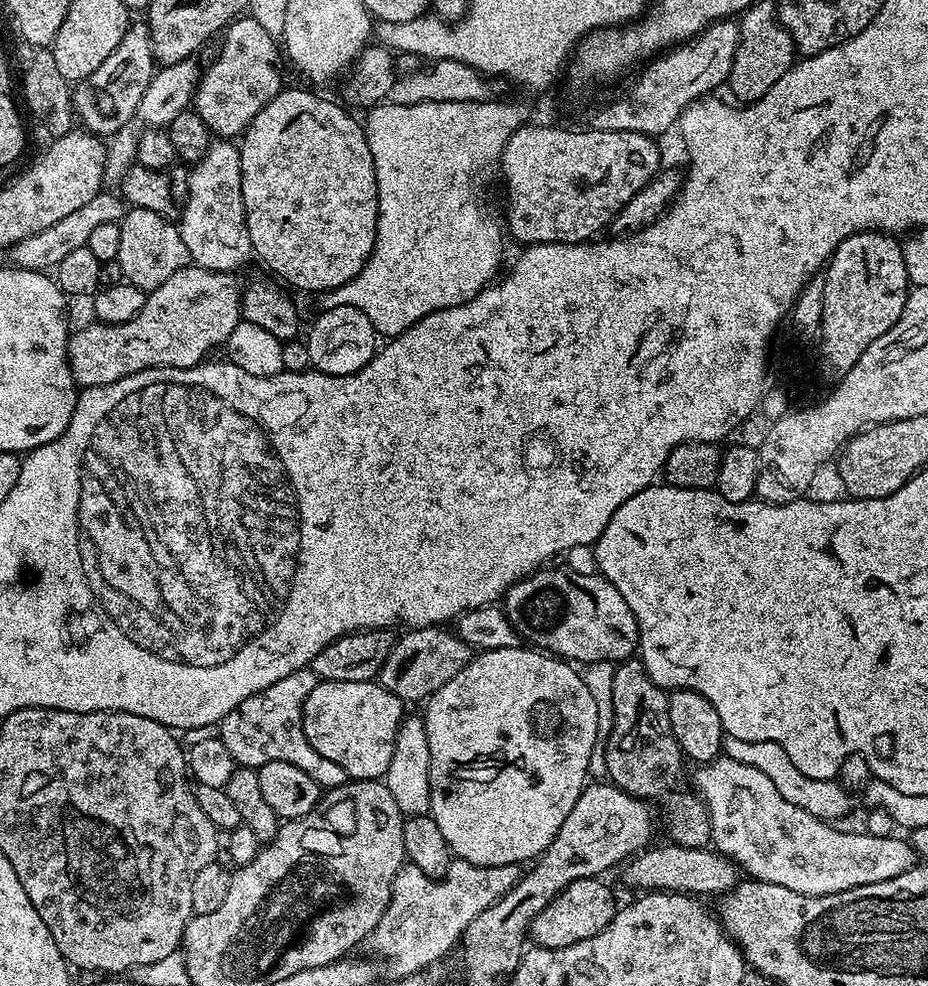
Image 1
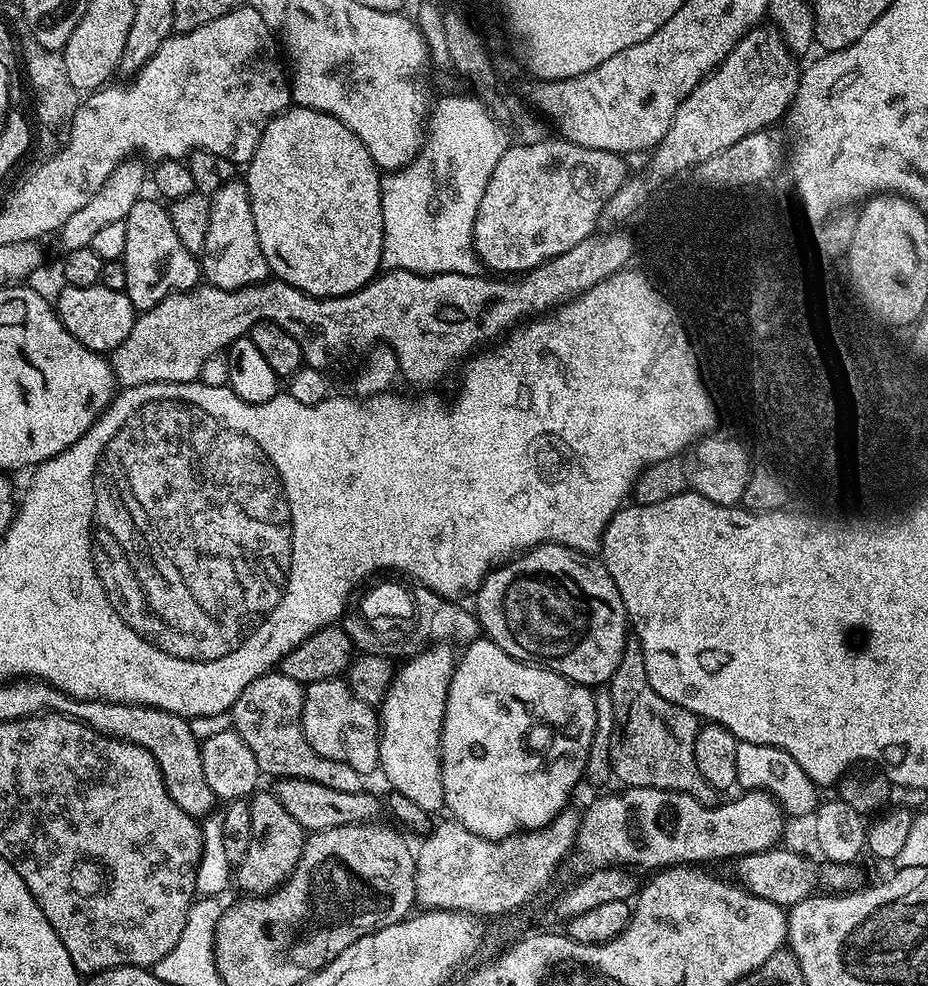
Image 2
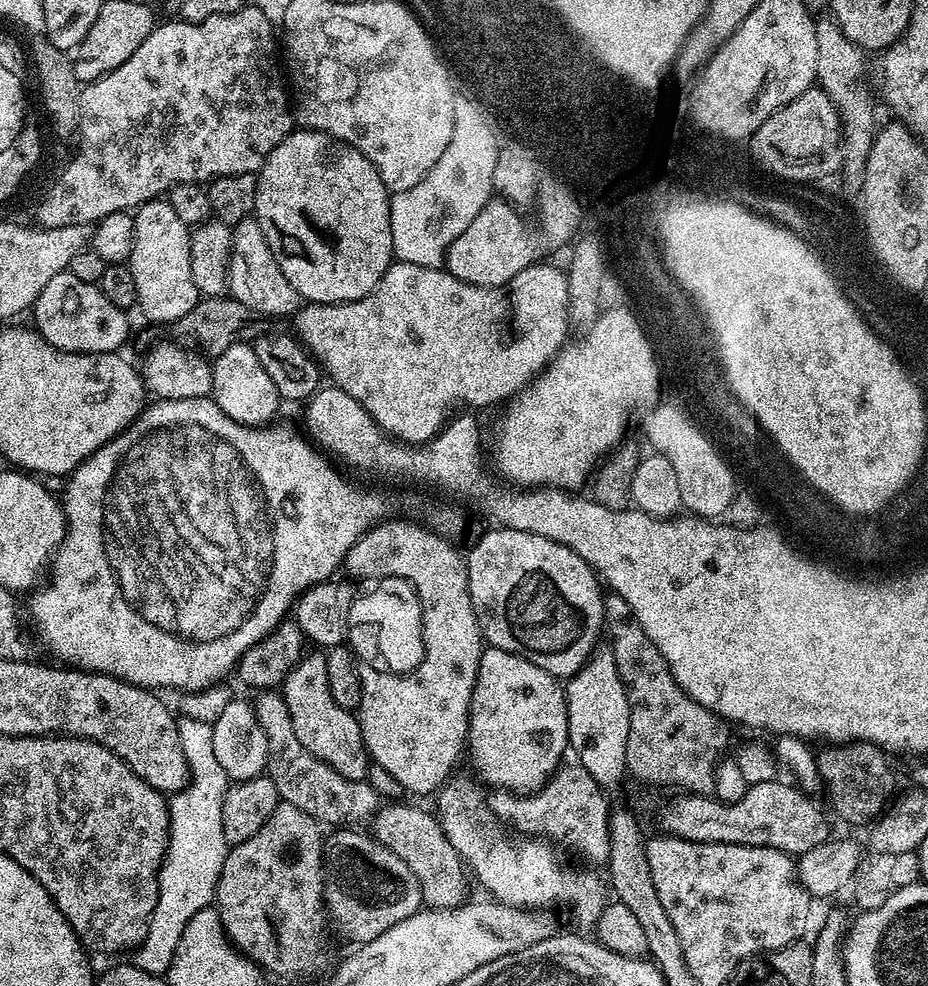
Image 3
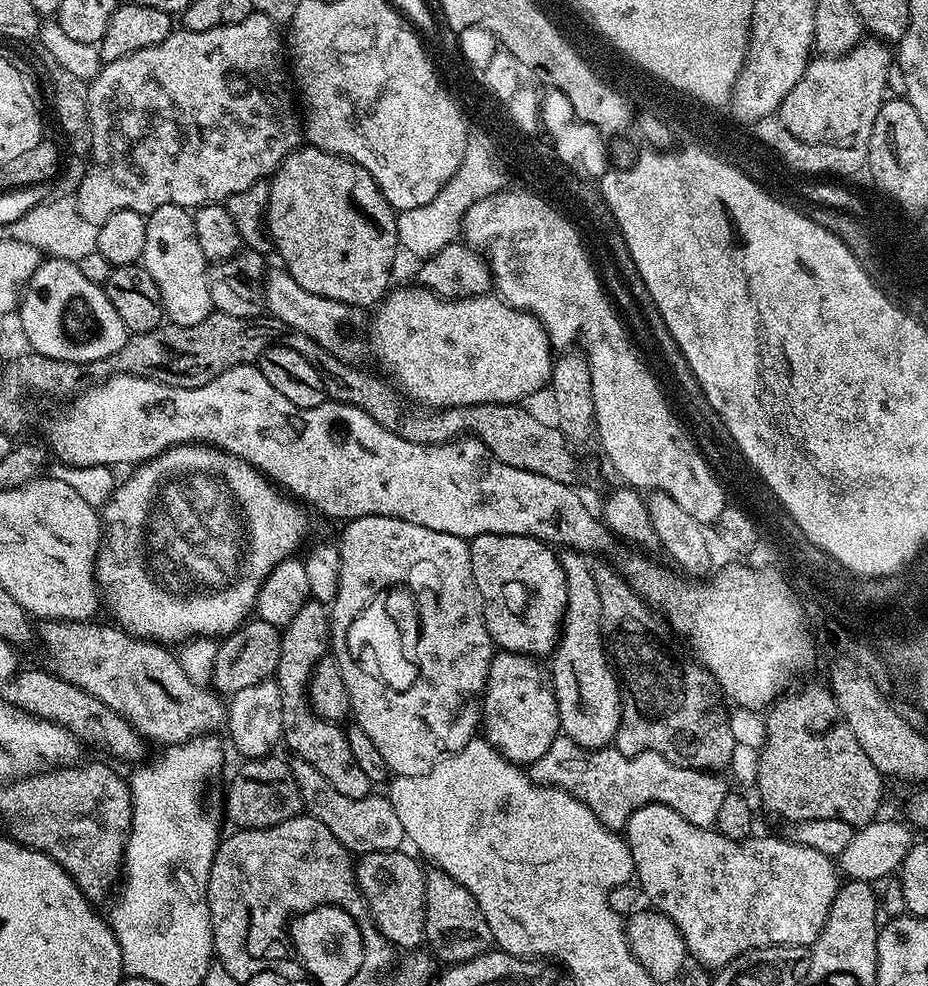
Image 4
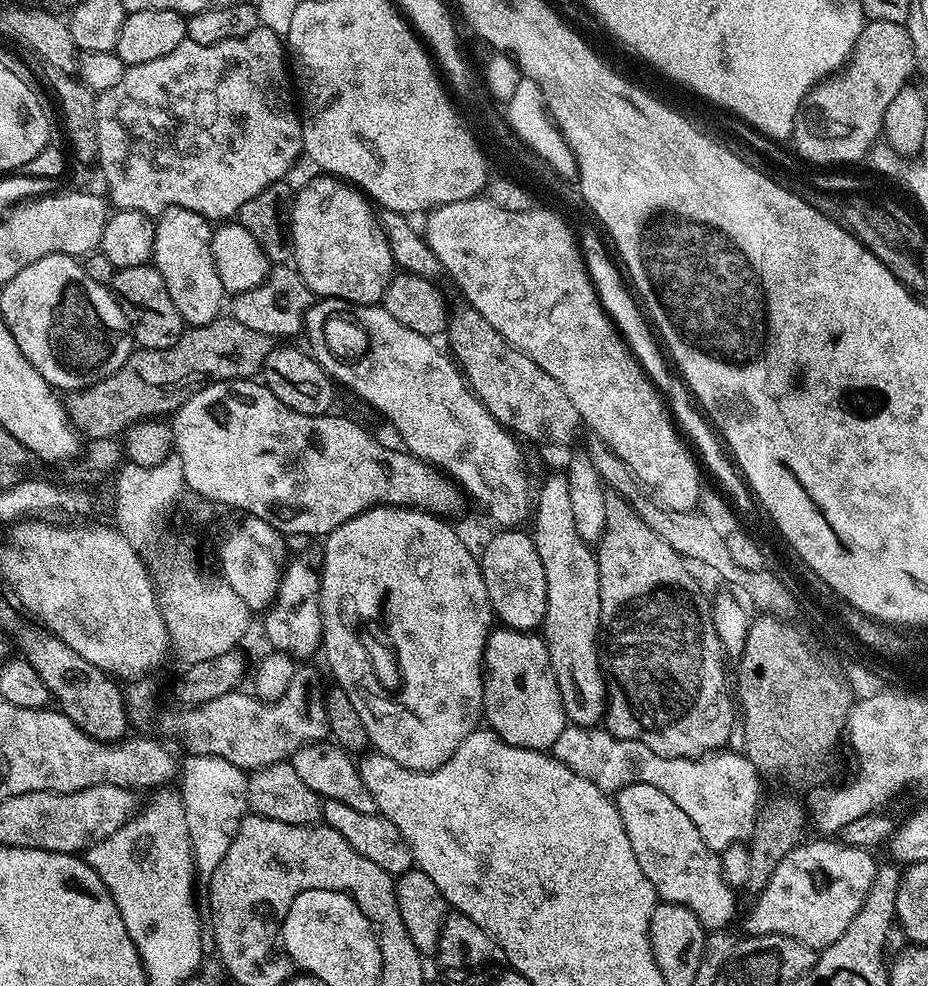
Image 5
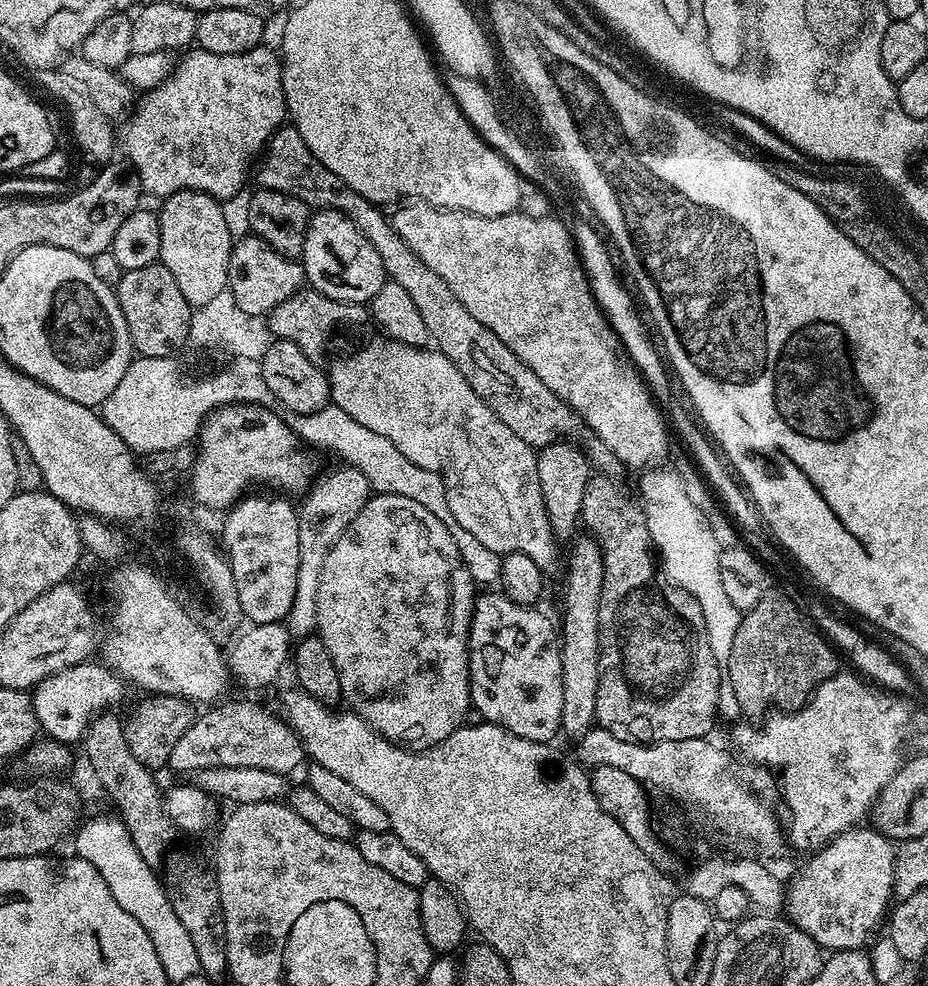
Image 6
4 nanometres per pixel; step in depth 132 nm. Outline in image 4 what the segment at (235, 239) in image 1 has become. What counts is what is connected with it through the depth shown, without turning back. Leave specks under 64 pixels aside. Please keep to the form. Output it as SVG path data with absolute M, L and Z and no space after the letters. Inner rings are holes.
M283 266L267 269L264 278L264 302L267 315L271 319L280 320L286 326L294 326L294 330L302 330L302 334L314 338L314 342L318 342L318 346L330 350L330 354L341 358L352 358L352 355L355 354L355 346L340 337L340 327L343 324L349 324L352 328L362 327L361 329L363 329L366 324L366 316L361 309L330 298L322 298L318 294L310 294L310 290L302 290L302 286L298 286L298 282L294 282L288 269Z

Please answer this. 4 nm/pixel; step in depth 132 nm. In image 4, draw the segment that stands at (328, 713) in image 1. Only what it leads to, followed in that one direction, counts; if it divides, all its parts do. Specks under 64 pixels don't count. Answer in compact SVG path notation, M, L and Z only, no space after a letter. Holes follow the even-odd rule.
M309 598L280 633L280 657L274 679L278 690L282 690L282 740L285 745L288 743L293 757L310 762L310 766L314 766L314 770L318 770L318 774L338 790L338 794L346 794L346 798L362 798L373 791L374 785L366 774L362 774L358 762L354 762L347 731L339 723L321 718L308 701L312 672L321 658L330 652L327 611L325 605Z

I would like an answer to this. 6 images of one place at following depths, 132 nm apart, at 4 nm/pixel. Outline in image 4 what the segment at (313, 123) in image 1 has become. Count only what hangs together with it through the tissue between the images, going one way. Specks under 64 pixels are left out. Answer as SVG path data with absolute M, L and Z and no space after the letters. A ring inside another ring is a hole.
M301 146L291 152L270 177L268 235L272 238L275 255L284 259L281 260L283 267L288 269L302 290L350 304L353 308L371 309L389 291L388 279L392 276L392 263L398 253L397 215L396 209L380 193L374 178L347 156L335 156L326 150Z

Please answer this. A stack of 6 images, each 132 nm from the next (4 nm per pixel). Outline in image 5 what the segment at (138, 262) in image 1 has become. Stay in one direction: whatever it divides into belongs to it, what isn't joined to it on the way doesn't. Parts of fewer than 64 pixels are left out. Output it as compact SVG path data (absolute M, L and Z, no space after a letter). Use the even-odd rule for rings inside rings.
M167 208L155 222L151 263L162 274L178 314L182 314L185 325L194 328L214 322L221 315L220 307L225 307L226 293L210 250L213 225L202 214L185 208Z

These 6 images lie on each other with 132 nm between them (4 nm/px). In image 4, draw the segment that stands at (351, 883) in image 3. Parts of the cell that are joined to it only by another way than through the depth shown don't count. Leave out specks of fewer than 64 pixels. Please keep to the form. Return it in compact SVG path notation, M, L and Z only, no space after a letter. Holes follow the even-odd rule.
M404 850L394 852L365 852L355 861L356 886L368 904L368 913L376 931L382 933L397 949L416 950L424 940L424 878L425 869L420 869Z

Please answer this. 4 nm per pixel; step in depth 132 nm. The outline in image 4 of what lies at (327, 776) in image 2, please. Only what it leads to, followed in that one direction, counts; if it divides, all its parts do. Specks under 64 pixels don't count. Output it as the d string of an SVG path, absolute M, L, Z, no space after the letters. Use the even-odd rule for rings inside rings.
M299 758L291 761L292 778L301 794L303 811L314 817L338 842L343 844L352 854L365 852L394 852L405 843L406 837L402 830L402 822L398 822L398 814L394 814L394 806L387 795L369 794L362 798L346 798L346 794L338 794L310 762ZM401 843L401 844L400 844Z

